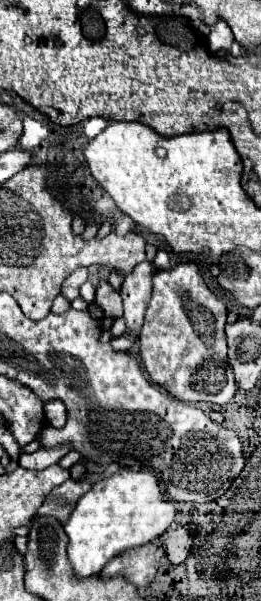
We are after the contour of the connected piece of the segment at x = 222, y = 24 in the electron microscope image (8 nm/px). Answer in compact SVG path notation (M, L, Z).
M219 20L215 26L211 26L211 34L209 34L209 48L213 52L217 50L229 50L233 44L233 32L227 26L225 20Z

